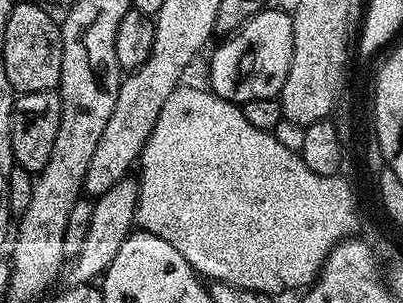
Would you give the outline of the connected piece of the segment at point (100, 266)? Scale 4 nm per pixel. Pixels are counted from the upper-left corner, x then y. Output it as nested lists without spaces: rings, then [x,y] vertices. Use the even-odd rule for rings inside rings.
[[[128,177],[117,181],[113,189],[98,196],[93,202],[93,221],[89,221],[89,233],[85,233],[85,245],[78,255],[66,264],[61,276],[67,287],[91,285],[102,276],[107,266],[117,257],[117,249],[125,245],[133,228],[136,226],[135,210],[139,200],[139,185],[134,178]]]

